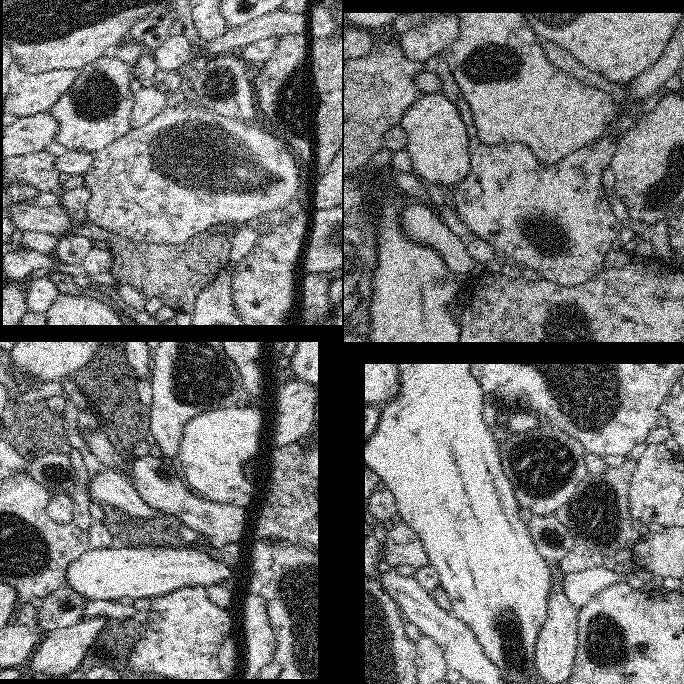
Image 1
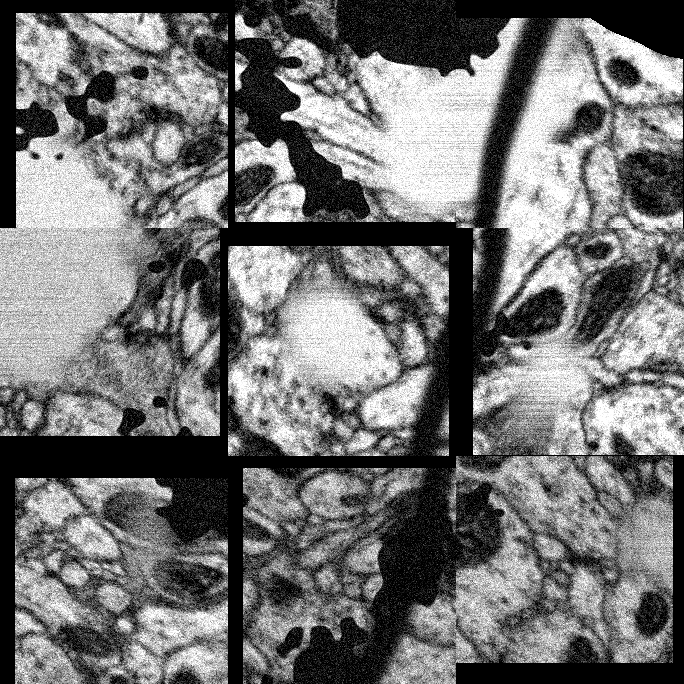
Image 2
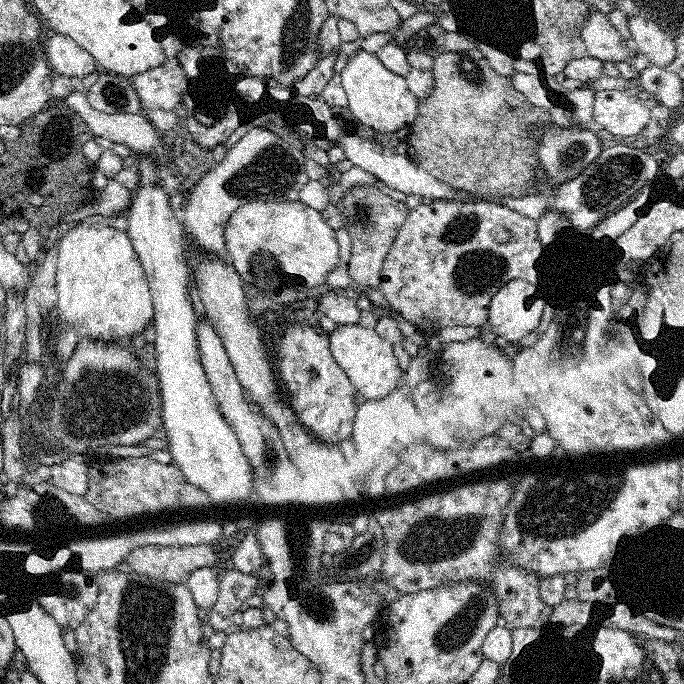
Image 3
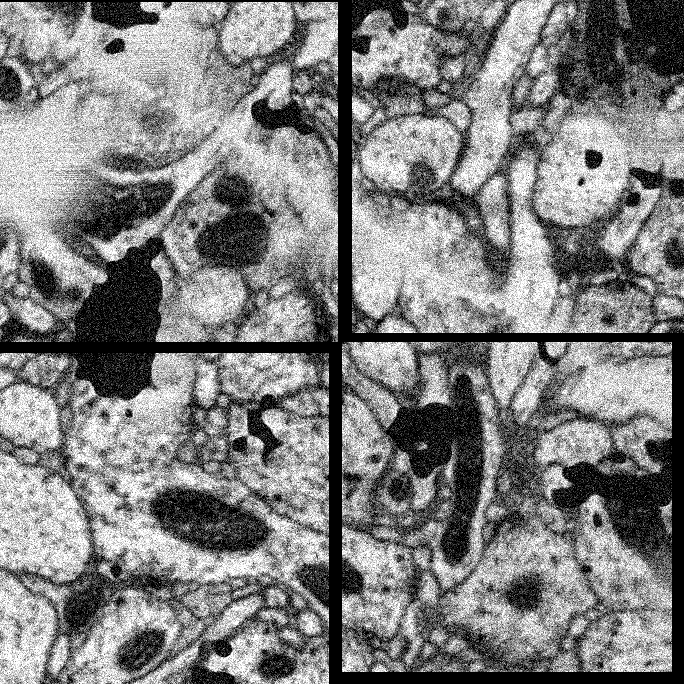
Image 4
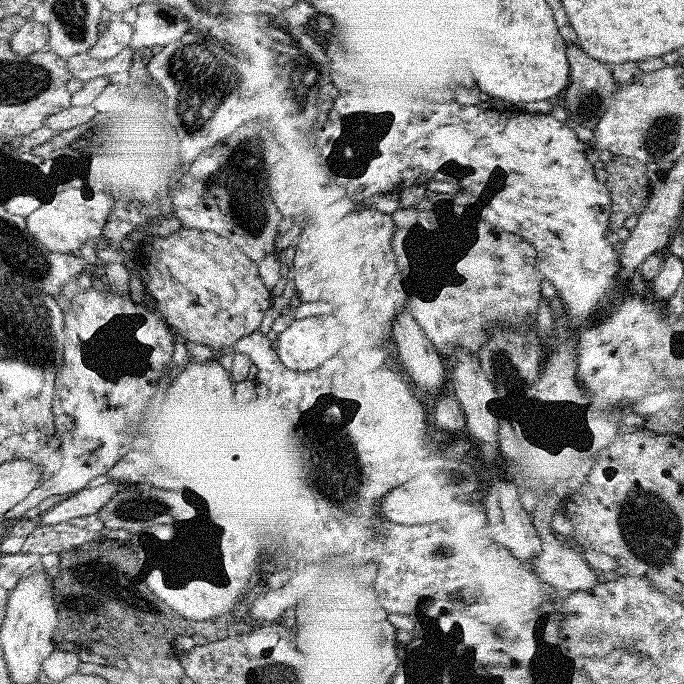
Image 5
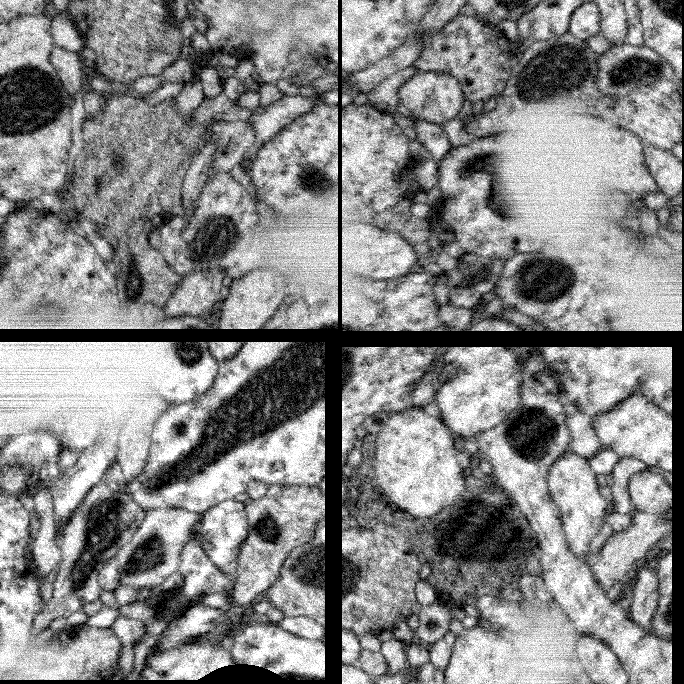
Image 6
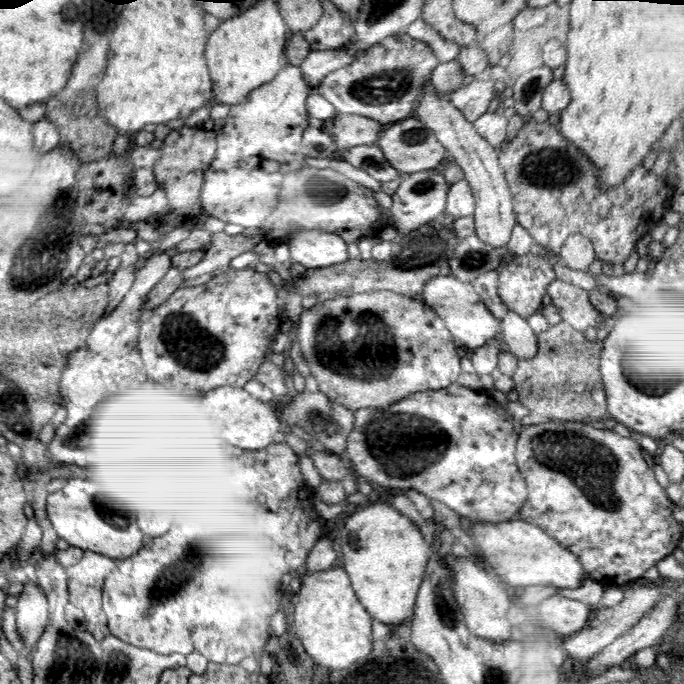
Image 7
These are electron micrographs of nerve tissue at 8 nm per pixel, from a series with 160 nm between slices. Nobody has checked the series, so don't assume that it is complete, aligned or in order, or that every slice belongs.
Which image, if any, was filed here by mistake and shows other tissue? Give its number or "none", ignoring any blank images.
none

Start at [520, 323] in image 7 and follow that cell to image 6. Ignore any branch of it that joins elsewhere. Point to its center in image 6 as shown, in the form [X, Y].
[669, 172]

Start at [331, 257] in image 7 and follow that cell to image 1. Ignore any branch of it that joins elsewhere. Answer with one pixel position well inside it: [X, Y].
[324, 240]

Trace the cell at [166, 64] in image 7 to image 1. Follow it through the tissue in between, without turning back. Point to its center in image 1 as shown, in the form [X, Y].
[501, 68]

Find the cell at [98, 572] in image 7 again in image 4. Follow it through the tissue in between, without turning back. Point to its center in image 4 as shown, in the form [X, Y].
[578, 443]

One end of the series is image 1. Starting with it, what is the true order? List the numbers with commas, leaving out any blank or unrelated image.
1, 2, 3, 4, 5, 6, 7

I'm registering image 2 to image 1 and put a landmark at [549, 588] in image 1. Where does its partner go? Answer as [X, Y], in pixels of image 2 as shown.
[570, 214]

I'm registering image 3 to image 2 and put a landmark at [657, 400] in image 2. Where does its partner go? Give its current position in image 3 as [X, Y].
[379, 664]

